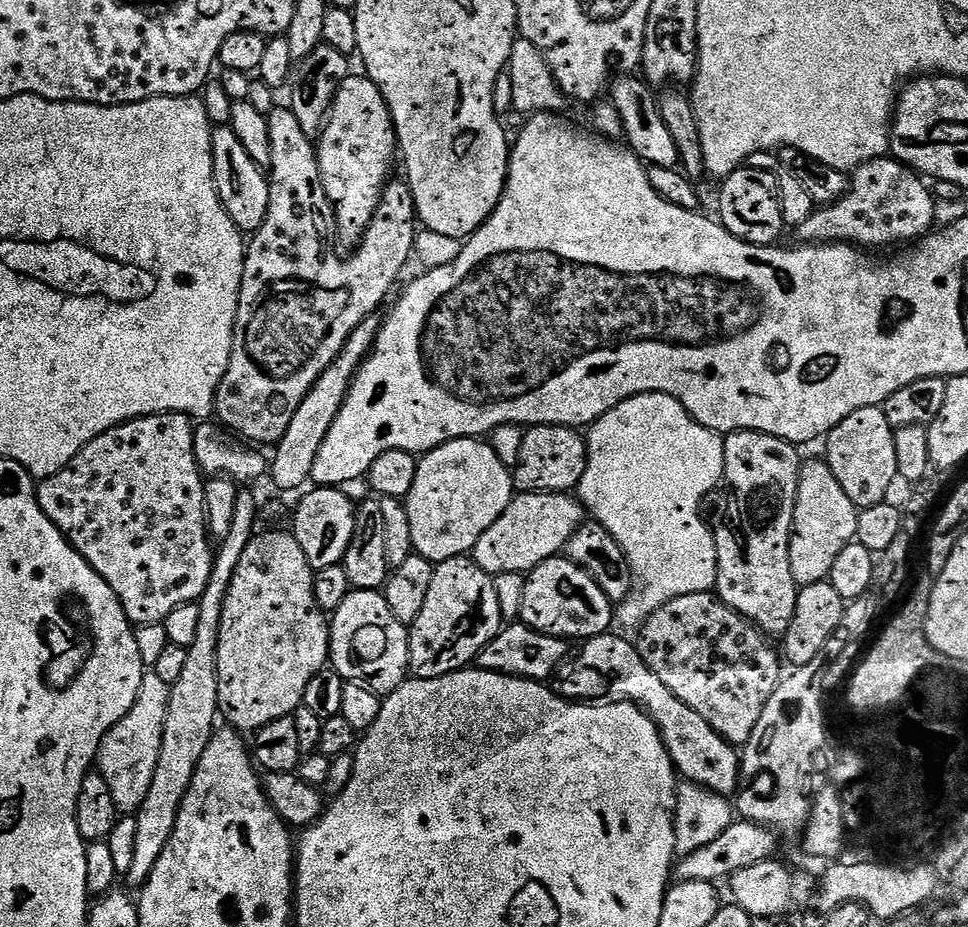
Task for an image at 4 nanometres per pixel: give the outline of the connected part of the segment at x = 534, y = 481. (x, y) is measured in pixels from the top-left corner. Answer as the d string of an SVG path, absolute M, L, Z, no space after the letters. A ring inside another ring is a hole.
M537 424L529 427L522 438L522 451L514 469L514 484L520 492L566 492L579 489L582 474L588 465L588 441L577 429L553 424Z

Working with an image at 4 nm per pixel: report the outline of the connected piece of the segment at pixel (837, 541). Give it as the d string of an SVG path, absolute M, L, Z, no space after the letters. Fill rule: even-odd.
M805 459L800 465L790 542L790 574L794 574L797 585L828 580L838 554L856 539L859 517L856 503L842 490L838 478L834 478L827 459Z

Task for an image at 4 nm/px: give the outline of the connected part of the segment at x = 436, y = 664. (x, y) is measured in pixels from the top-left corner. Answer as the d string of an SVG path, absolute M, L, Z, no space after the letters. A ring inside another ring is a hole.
M471 555L455 556L439 561L434 567L434 578L430 581L430 591L422 606L422 614L410 626L408 634L408 671L417 680L442 678L451 672L467 668L492 639L497 636L505 623L498 604L496 581L486 570L477 566Z

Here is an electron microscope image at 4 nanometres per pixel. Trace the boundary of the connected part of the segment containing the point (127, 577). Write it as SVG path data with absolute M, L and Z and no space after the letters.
M157 412L154 416L141 416L139 420L128 420L125 424L120 424L106 434L94 438L94 442L87 444L66 467L58 470L58 474L39 481L36 501L39 502L40 509L44 511L46 518L50 518L50 522L54 522L56 529L68 539L72 549L107 582L110 590L114 590L114 594L118 594L118 598L122 602L122 610L129 622L133 626L140 626L140 624L160 626L170 614L170 610L178 610L178 606L198 601L206 590L207 583L214 577L214 570L212 570L213 541L210 539L208 531L208 509L204 507L205 483L205 477L200 471L194 454L193 421L183 412Z

